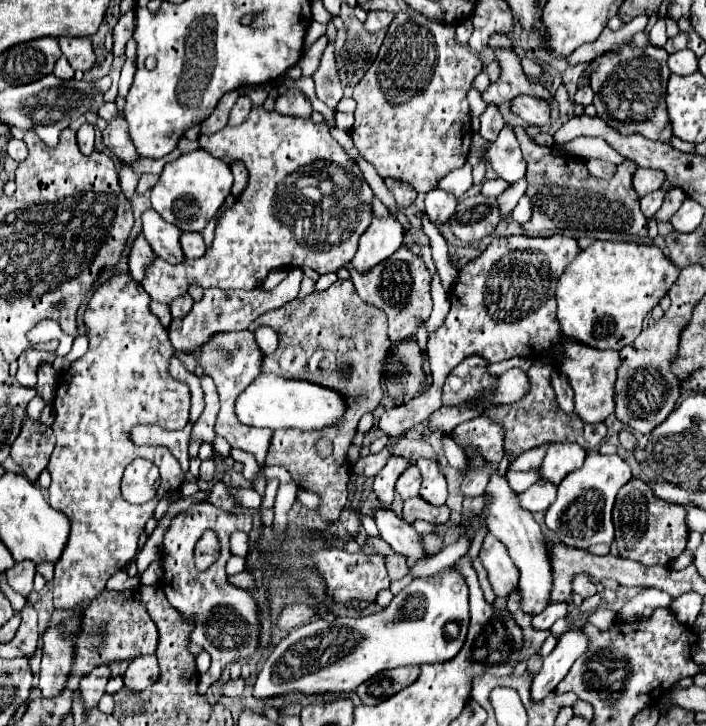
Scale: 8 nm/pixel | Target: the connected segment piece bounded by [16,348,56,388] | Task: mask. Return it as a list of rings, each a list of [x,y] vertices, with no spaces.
[[[24,350],[18,358],[18,372],[16,372],[16,380],[22,386],[36,386],[36,372],[42,364],[52,364],[56,358],[54,352],[46,352],[46,350]]]

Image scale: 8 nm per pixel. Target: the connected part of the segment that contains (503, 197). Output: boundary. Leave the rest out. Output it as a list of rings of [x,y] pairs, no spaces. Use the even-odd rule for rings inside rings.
[[[518,180],[516,184],[510,184],[500,196],[496,196],[496,202],[500,206],[500,220],[504,220],[518,204],[518,200],[524,196],[526,192],[526,180]]]

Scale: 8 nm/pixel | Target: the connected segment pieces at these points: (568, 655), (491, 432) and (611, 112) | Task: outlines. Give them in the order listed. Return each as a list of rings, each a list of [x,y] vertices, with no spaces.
[[[570,630],[562,634],[558,646],[552,650],[550,656],[544,658],[542,670],[534,676],[532,682],[532,698],[542,700],[548,692],[552,692],[558,682],[568,674],[570,666],[588,650],[590,638],[582,630]]]
[[[478,416],[474,420],[468,420],[452,430],[452,438],[456,444],[460,444],[466,452],[472,452],[474,448],[486,456],[490,462],[500,462],[504,456],[504,430],[496,422],[490,422],[484,416]]]
[[[622,44],[618,50],[608,50],[602,56],[594,58],[590,62],[592,66],[592,74],[590,74],[590,86],[594,90],[594,106],[598,110],[598,116],[602,116],[602,120],[610,122],[616,130],[624,132],[624,134],[632,134],[632,132],[640,132],[642,136],[650,138],[650,140],[660,140],[660,142],[670,142],[672,140],[672,124],[668,118],[668,110],[666,110],[666,86],[668,86],[668,78],[670,78],[670,70],[668,70],[668,52],[664,48],[652,46],[648,44],[646,48],[638,48],[632,44]]]

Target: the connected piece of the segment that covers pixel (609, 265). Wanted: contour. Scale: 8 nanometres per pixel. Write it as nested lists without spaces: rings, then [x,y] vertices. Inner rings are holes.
[[[596,240],[582,250],[558,280],[558,322],[564,336],[572,336],[598,350],[622,350],[632,344],[642,324],[678,280],[680,268],[658,246],[636,242]]]

